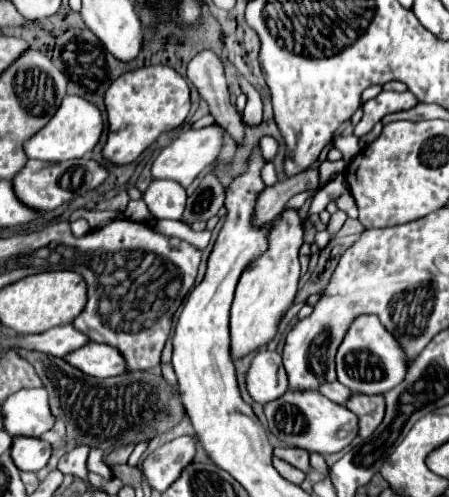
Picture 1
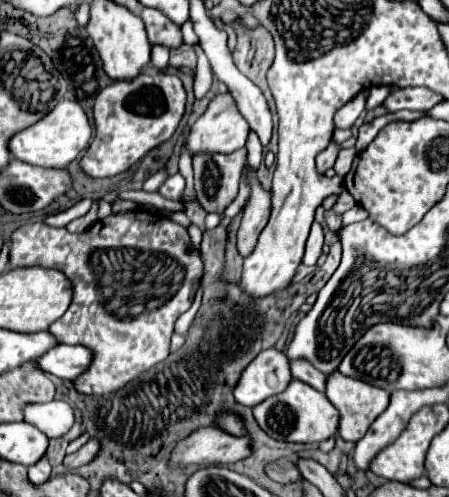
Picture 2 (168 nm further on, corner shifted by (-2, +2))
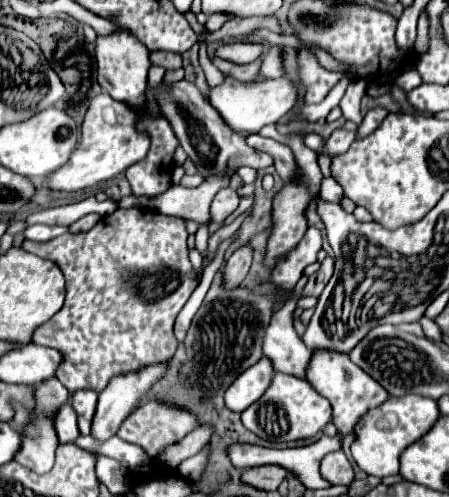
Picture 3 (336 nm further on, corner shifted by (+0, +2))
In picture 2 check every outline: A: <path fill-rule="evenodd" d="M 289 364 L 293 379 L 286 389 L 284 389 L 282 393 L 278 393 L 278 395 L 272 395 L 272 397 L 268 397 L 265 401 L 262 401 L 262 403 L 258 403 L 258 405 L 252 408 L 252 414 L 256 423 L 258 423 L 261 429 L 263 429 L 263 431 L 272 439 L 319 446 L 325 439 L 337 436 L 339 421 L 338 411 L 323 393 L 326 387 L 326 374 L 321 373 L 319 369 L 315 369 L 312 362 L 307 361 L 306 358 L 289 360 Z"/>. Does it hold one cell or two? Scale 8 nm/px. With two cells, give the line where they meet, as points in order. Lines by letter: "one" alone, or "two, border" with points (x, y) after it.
A: two, border (293, 379), (298, 378), (322, 392)

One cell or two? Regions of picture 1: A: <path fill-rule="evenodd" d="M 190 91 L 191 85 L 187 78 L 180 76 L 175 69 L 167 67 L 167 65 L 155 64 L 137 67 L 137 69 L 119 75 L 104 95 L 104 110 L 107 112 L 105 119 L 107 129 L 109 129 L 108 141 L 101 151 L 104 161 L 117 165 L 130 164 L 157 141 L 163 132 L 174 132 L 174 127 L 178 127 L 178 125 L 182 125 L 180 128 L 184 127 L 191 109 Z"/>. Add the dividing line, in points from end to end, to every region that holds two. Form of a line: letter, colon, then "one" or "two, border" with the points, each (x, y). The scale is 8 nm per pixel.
A: one

